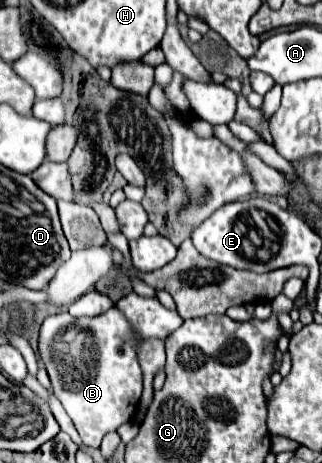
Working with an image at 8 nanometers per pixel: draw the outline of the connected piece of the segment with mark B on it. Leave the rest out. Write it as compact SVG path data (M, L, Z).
M111 307L109 311L95 317L75 317L75 319L73 315L63 311L49 315L43 321L37 339L37 353L49 373L55 395L63 403L67 415L71 417L77 433L81 435L83 445L99 447L105 433L117 431L119 425L127 423L133 417L143 393L143 371L137 359L139 343L141 337L117 307Z

